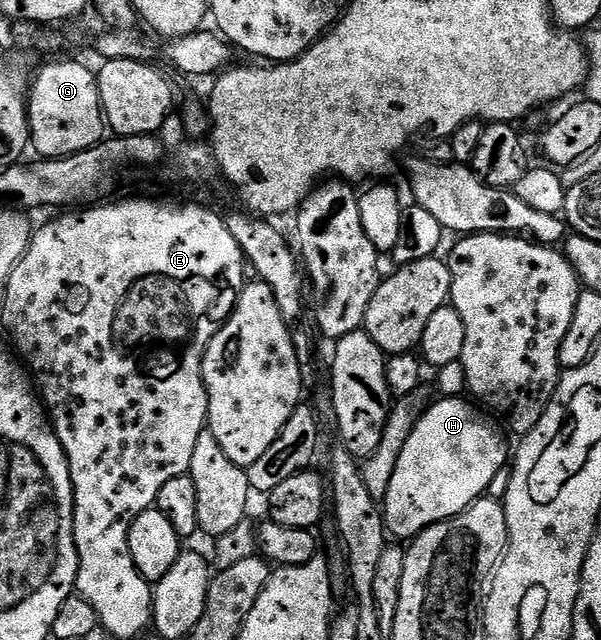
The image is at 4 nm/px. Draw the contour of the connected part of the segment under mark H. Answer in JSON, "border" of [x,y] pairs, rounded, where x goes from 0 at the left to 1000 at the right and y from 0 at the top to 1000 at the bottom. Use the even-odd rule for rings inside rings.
{"border":[[[742,620],[714,633],[694,655],[689,673],[682,673],[682,686],[676,686],[676,698],[669,698],[669,711],[662,711],[662,730],[656,730],[656,748],[649,748],[649,767],[642,767],[636,784],[639,823],[654,841],[684,842],[702,828],[775,798],[775,792],[810,772],[815,748],[847,725],[849,695],[845,702],[832,678],[834,666],[817,650],[804,648],[812,650],[784,625]]]}

